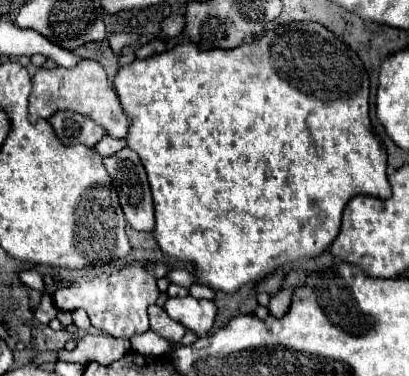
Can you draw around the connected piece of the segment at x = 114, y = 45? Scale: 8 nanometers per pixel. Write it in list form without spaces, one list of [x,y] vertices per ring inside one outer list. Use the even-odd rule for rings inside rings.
[[[115,32],[109,36],[109,46],[115,54],[119,54],[125,46],[133,46],[139,40],[137,34],[123,34],[123,32]]]

